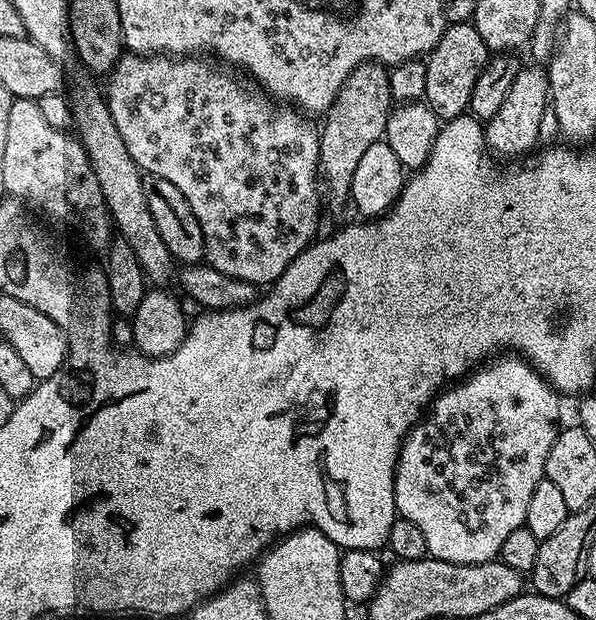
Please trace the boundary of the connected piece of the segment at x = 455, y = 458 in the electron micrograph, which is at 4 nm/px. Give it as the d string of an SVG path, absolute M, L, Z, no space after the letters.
M519 356L497 357L495 360L481 365L475 372L469 373L463 384L453 385L433 398L431 406L426 411L426 417L413 426L404 438L404 443L400 445L396 479L394 480L397 515L410 520L422 531L422 536L426 539L428 557L446 560L455 566L482 564L499 559L500 549L503 542L506 541L506 536L510 536L510 532L514 532L514 528L523 526L526 520L526 507L530 505L530 496L534 493L534 488L538 488L538 484L545 478L546 456L550 456L550 444L554 444L556 435L562 426L560 401L562 401L561 395L548 385L544 375L539 374Z

